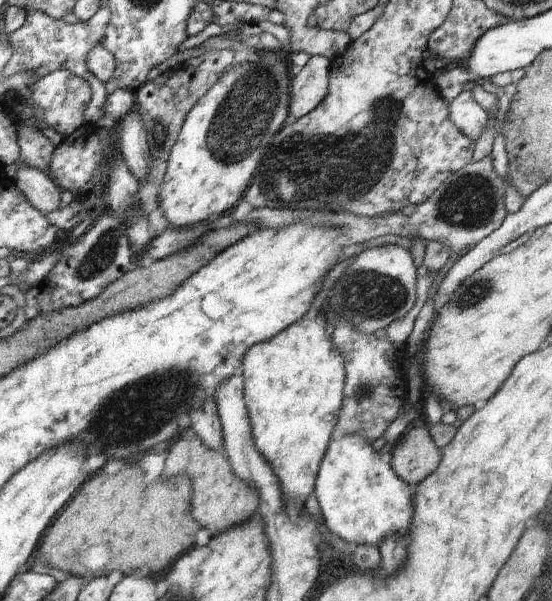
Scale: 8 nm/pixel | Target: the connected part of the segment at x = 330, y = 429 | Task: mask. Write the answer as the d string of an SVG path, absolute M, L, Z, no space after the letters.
M319 313L313 318L303 315L285 330L279 331L273 339L251 347L242 362L247 406L257 448L274 468L286 500L303 504L307 495L314 490L318 468L331 434L336 431L344 383L340 354L331 348L331 340L325 336L325 319Z

